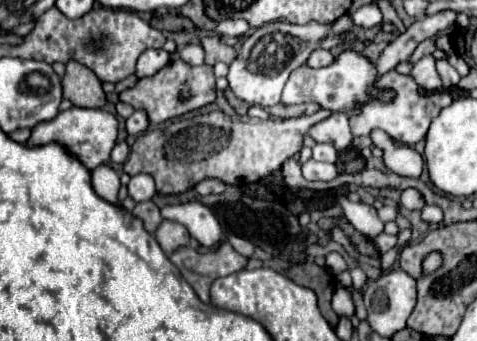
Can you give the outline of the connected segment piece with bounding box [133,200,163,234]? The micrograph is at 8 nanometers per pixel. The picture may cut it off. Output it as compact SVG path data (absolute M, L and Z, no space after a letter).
M147 200L147 202L139 202L139 204L133 208L133 214L135 214L137 218L143 220L147 232L151 232L151 234L155 232L155 228L159 226L159 222L163 220L161 214L159 214L159 208L157 208L151 200Z

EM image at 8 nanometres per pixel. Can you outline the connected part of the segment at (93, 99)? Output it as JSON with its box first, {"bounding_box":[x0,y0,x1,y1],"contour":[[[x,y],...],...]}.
{"bounding_box":[63,60,105,108],"contour":[[[71,60],[67,62],[67,72],[63,76],[63,98],[73,106],[81,108],[103,108],[105,92],[101,80],[83,64]]]}

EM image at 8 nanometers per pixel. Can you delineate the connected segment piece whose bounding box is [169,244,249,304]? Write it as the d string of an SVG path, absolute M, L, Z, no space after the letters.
M225 244L217 252L207 252L207 254L199 254L197 250L183 246L175 250L169 256L169 260L179 268L181 276L191 284L195 294L205 304L209 302L209 286L215 278L243 270L249 262L249 258L235 252L231 244Z

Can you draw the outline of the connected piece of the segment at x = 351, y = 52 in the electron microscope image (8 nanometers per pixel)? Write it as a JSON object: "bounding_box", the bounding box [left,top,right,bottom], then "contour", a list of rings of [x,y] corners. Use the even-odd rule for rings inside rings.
{"bounding_box":[283,48,395,112],"contour":[[[345,48],[341,50],[335,60],[327,68],[309,68],[309,66],[299,66],[295,72],[291,72],[285,88],[283,88],[283,104],[301,104],[301,102],[315,102],[325,110],[331,112],[351,112],[355,104],[365,106],[371,100],[393,100],[395,90],[393,88],[377,88],[377,68],[375,62],[369,60],[363,52],[355,48]],[[377,92],[377,96],[375,96]]]}

